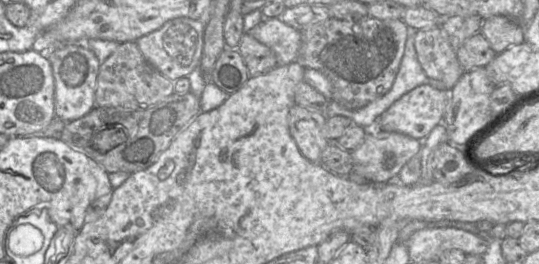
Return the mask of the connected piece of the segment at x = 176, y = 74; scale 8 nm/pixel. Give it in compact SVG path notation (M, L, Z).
M179 17L166 22L161 28L141 38L136 43L146 61L172 81L187 77L200 61L204 47L205 25L199 20Z

